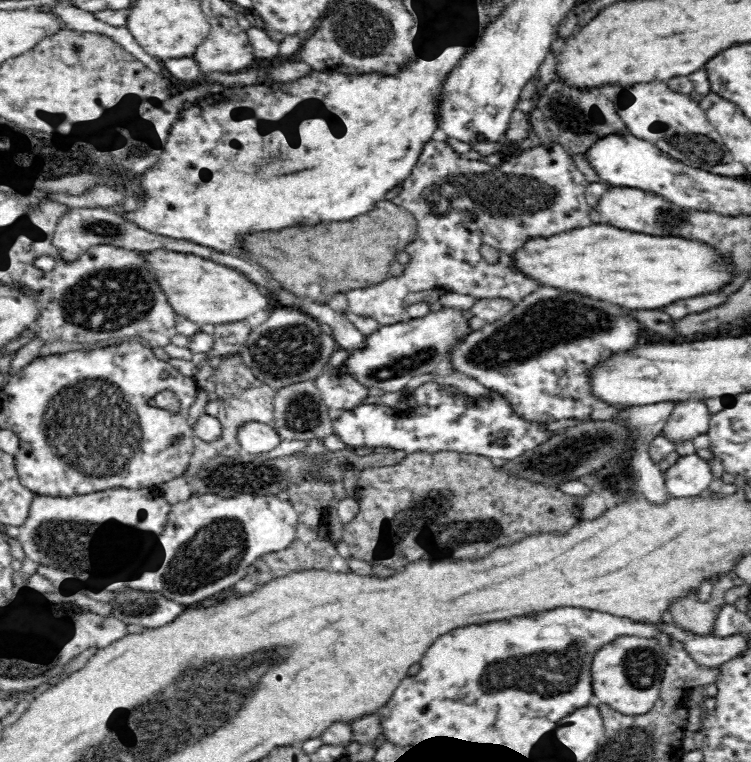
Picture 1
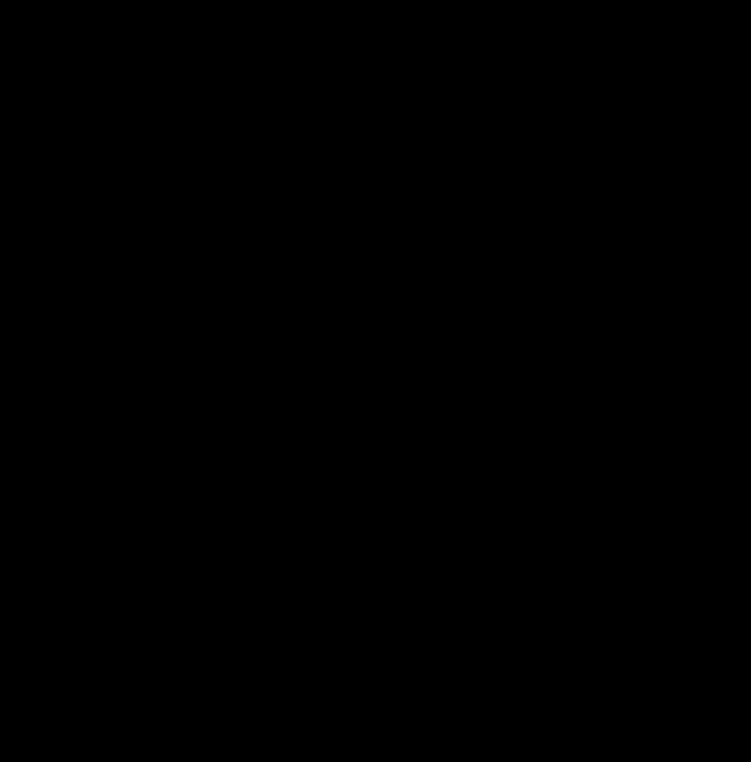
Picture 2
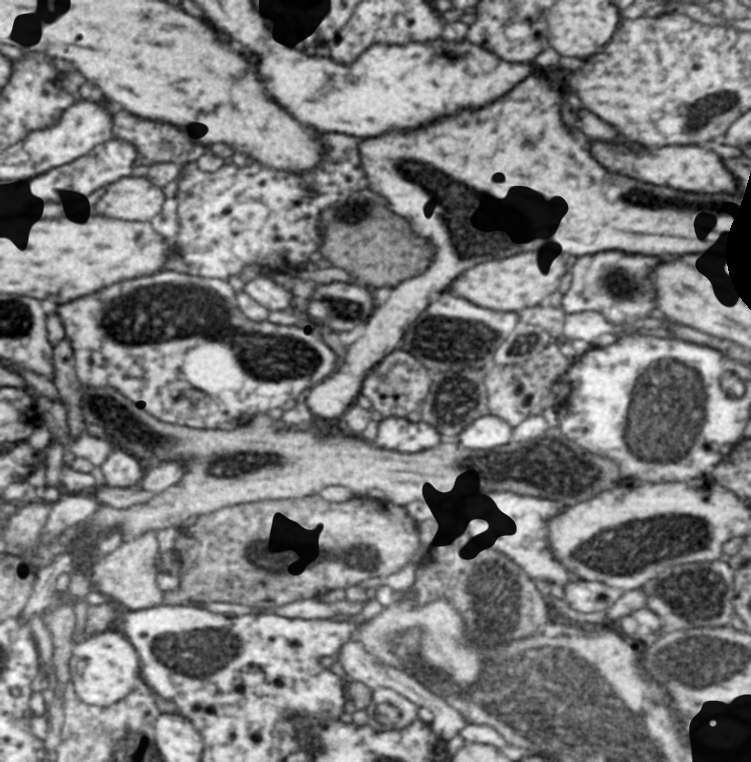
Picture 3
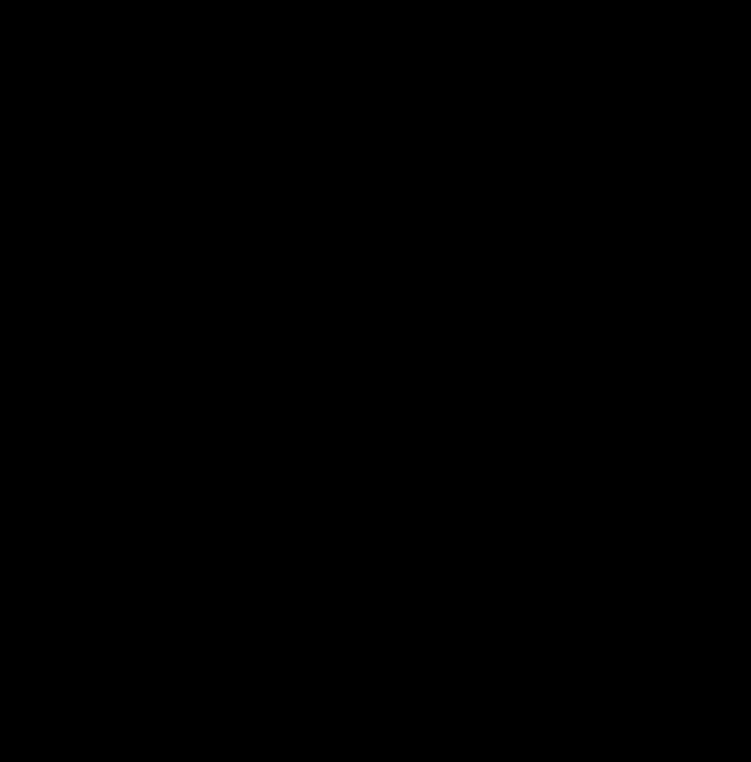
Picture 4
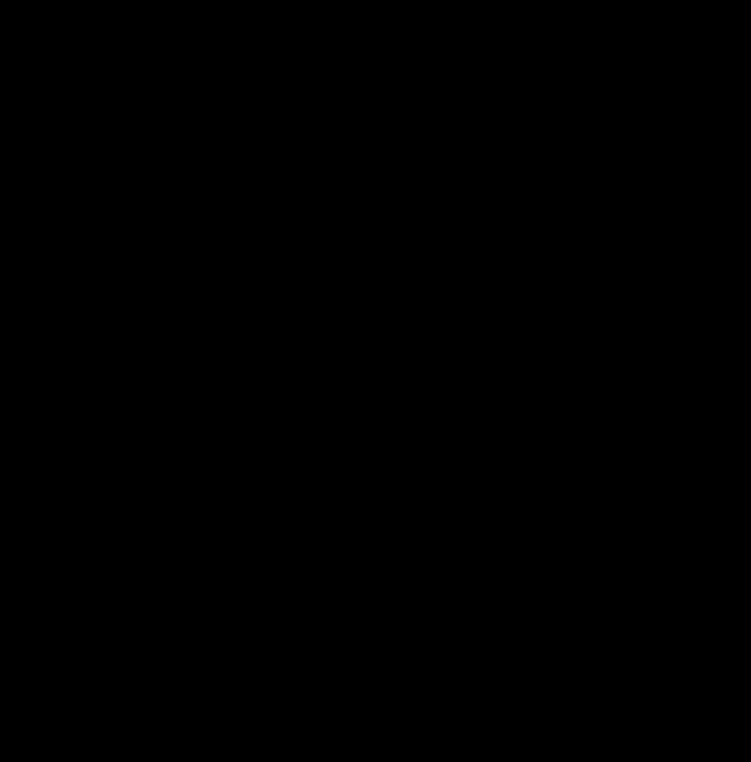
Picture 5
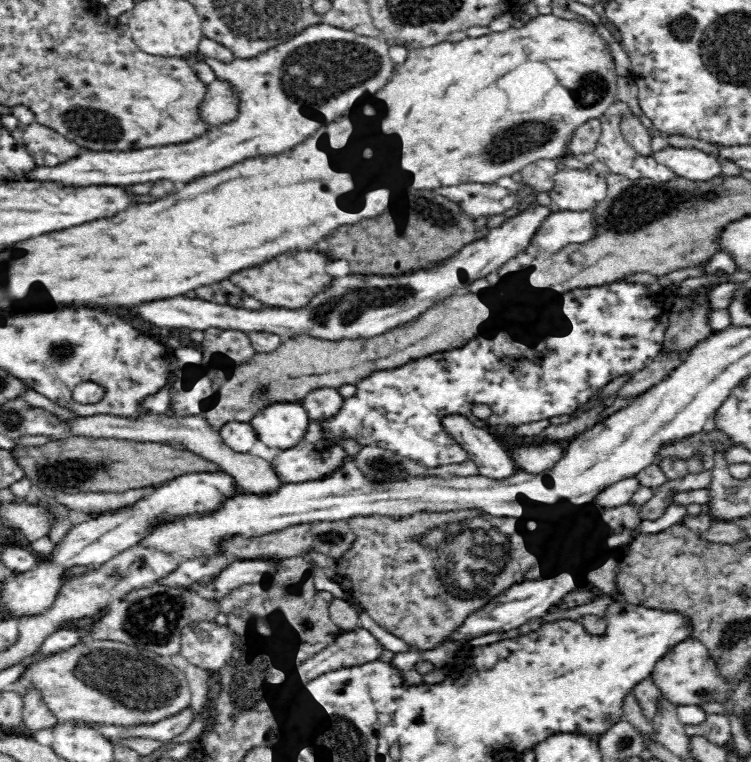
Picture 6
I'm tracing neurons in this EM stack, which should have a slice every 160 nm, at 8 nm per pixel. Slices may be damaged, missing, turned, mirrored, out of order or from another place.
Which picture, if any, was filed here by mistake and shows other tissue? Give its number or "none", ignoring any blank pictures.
none

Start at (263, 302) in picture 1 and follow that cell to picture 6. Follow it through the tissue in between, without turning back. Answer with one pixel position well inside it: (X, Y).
(289, 281)

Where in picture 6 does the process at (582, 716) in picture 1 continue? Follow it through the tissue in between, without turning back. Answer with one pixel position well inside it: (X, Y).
(573, 761)

